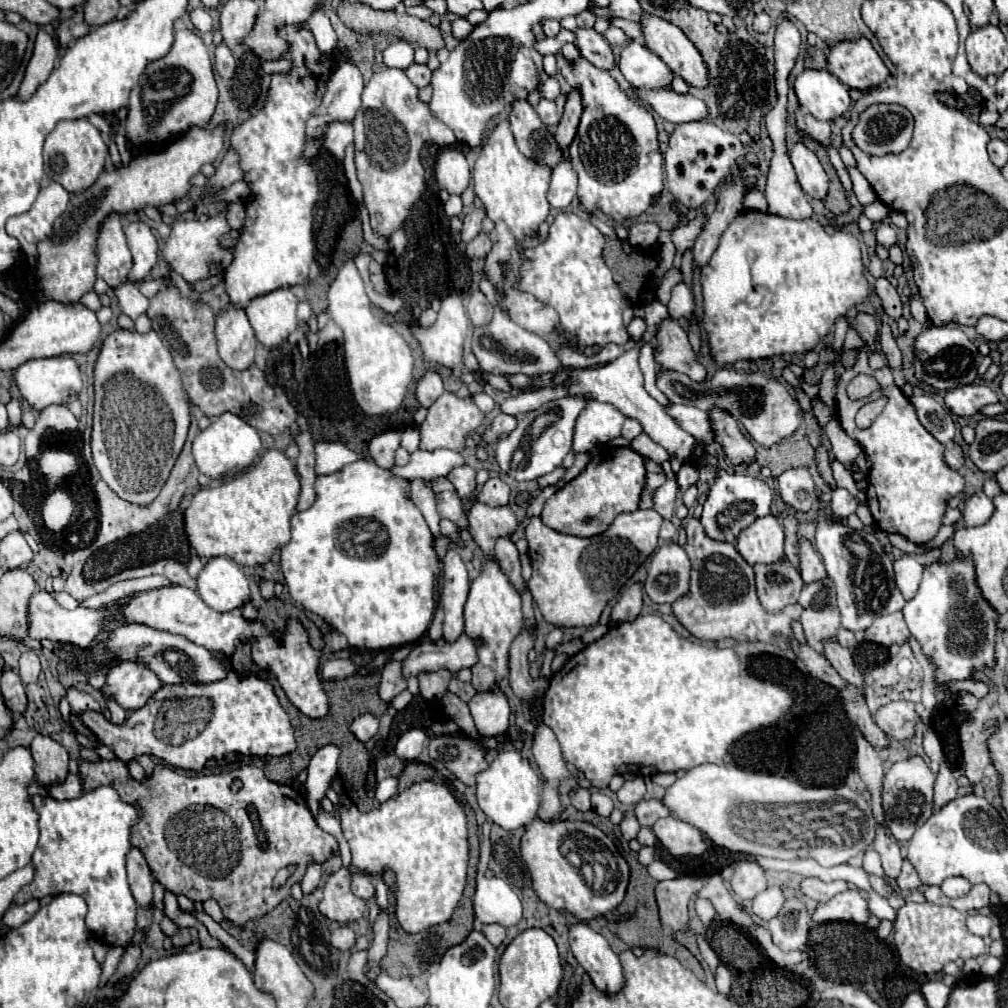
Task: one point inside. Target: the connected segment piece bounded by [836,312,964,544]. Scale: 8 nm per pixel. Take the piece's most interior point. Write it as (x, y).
(910, 484)

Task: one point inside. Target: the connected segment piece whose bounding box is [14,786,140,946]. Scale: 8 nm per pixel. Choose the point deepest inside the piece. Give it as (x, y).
(82, 845)

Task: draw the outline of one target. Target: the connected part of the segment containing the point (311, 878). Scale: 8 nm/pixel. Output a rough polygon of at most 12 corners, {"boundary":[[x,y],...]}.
{"boundary":[[310,862],[302,878],[302,892],[320,884],[322,864]]}

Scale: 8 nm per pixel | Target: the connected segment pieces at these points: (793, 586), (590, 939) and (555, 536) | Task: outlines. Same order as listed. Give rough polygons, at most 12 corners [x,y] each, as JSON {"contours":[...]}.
{"contours":[[[788,558],[754,564],[768,612],[798,602],[804,582]],[[586,922],[570,926],[570,948],[600,990],[624,986],[618,956]],[[638,508],[578,538],[530,518],[528,588],[544,620],[596,626],[656,548]]]}

